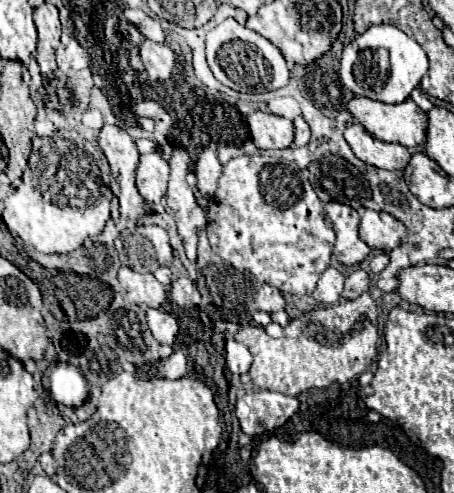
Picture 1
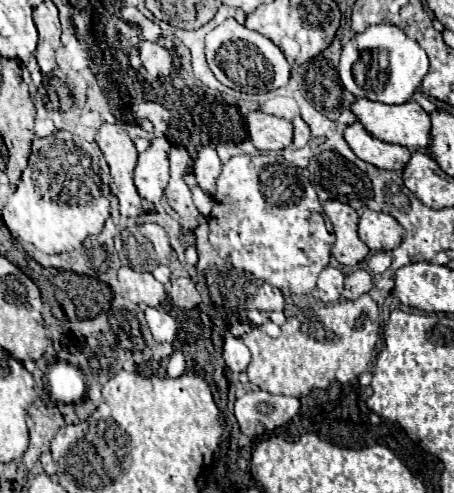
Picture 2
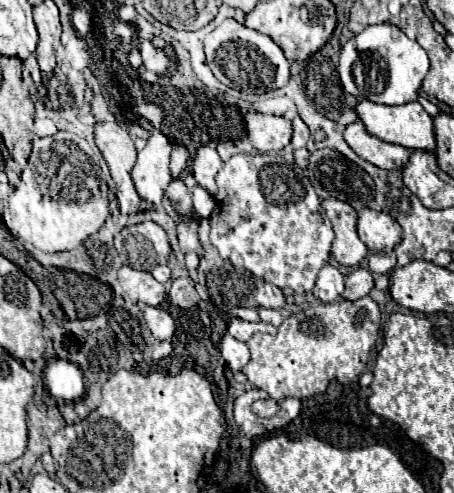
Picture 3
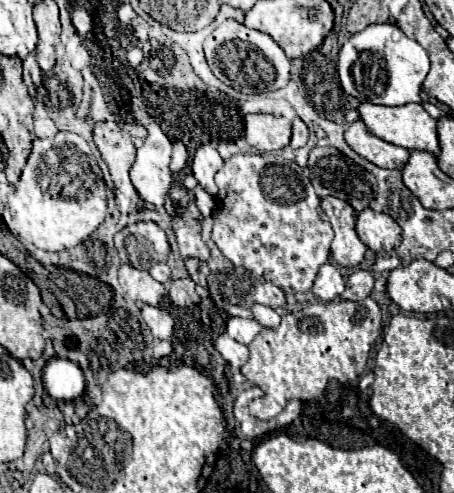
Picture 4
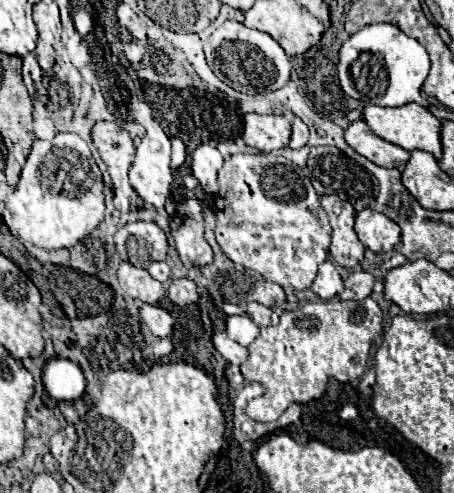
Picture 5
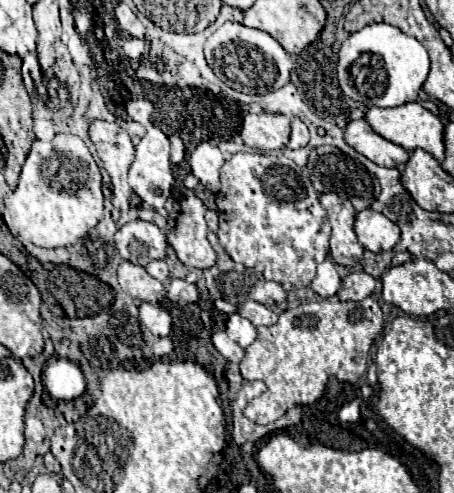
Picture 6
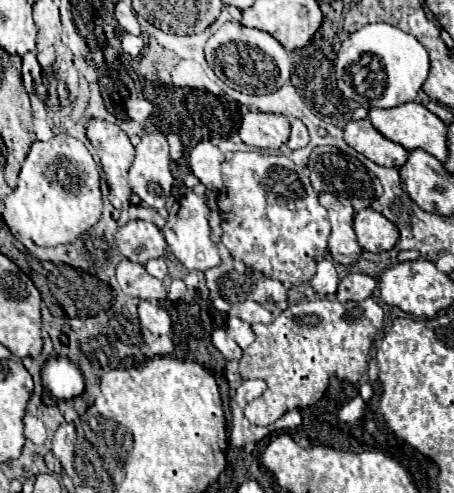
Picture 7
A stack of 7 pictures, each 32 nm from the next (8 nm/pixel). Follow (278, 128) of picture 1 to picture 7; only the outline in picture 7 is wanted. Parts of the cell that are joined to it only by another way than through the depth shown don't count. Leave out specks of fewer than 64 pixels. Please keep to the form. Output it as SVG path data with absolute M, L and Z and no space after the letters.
M247 112L242 118L240 138L244 144L262 150L278 150L288 142L290 120L286 116Z

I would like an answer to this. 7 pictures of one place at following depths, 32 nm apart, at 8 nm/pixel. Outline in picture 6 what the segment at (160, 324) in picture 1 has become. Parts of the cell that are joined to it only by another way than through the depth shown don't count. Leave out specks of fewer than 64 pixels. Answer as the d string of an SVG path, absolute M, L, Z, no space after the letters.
M142 302L142 306L140 306L140 320L142 320L144 326L148 326L148 330L154 336L168 336L170 330L172 330L170 314L158 304Z

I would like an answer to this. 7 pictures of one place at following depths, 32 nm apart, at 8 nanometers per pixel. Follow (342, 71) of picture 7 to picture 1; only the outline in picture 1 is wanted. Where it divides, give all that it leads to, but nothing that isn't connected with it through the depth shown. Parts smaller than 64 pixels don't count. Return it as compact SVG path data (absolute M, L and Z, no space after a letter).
M392 24L370 26L364 34L358 34L350 44L344 46L340 58L340 80L354 92L354 96L366 96L386 104L400 104L408 100L410 92L420 84L428 72L428 58L420 44L406 36Z

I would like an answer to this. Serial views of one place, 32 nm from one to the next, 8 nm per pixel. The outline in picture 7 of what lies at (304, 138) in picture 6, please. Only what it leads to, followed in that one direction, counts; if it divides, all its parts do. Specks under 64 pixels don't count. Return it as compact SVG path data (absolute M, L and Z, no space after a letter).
M292 118L292 132L290 132L290 140L288 140L288 148L290 150L298 150L298 148L304 148L308 144L308 130L306 126L302 124L302 120L298 118Z

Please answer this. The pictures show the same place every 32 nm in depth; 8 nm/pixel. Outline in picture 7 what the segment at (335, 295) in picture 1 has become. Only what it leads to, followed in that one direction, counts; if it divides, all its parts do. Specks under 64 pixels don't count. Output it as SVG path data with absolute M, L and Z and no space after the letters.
M324 258L320 264L318 264L318 272L316 276L310 280L310 286L322 294L322 296L330 296L338 290L338 274L336 274L336 268L334 268L334 262Z

